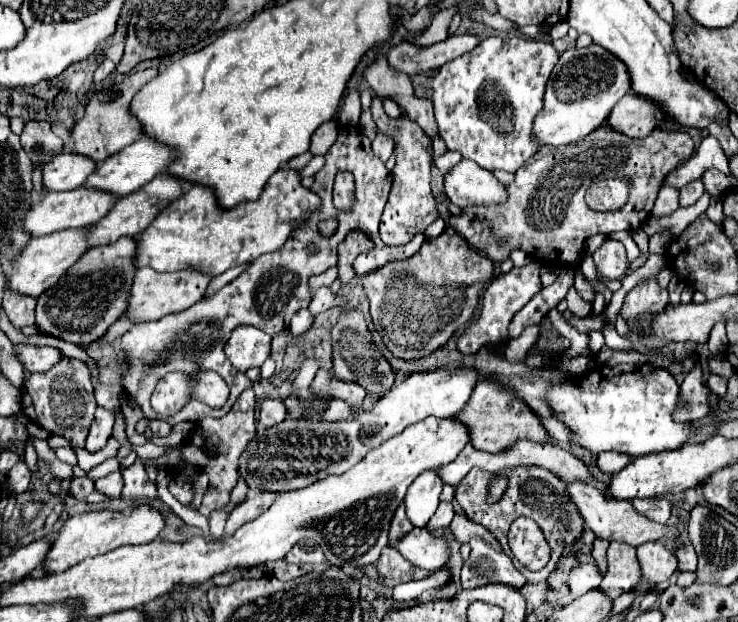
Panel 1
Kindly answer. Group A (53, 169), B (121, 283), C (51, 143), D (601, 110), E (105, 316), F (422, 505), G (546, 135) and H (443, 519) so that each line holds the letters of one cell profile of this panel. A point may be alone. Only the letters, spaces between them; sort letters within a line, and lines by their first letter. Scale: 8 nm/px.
A
B E
C
D G
F
H

